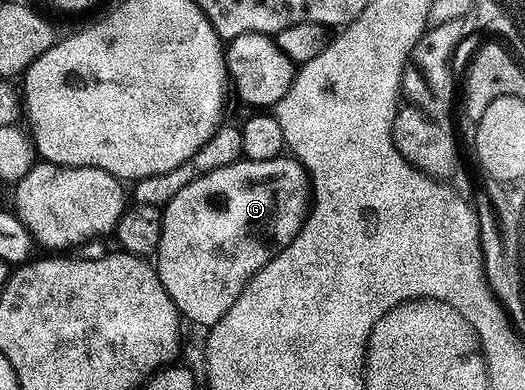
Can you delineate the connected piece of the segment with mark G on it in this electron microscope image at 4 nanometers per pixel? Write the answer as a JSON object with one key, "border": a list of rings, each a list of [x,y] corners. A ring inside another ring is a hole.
{"border":[[[243,157],[237,163],[224,165],[224,169],[212,169],[212,173],[196,177],[192,185],[184,185],[184,189],[161,208],[162,228],[156,252],[158,279],[176,305],[179,316],[186,321],[191,319],[203,329],[215,327],[228,309],[236,305],[236,297],[244,293],[244,285],[300,233],[309,203],[308,176],[293,157],[268,161]]]}

